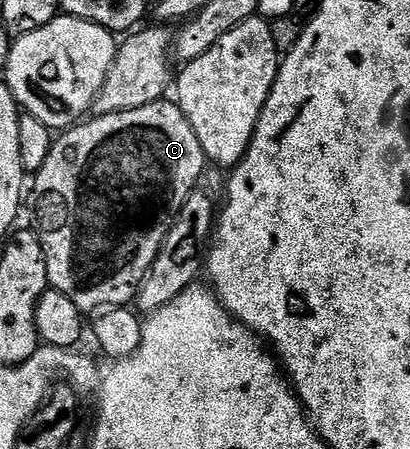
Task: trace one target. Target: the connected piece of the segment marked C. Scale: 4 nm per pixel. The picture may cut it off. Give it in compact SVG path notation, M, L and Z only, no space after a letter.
M160 101L141 105L141 109L129 109L125 113L109 113L108 115L95 115L86 121L80 121L74 127L64 130L63 135L52 142L49 157L45 157L45 165L34 172L35 192L30 192L31 211L35 214L33 230L38 235L41 245L45 249L45 269L47 270L48 284L54 290L65 293L73 305L77 305L84 313L95 313L100 309L128 306L138 296L139 287L143 278L149 273L153 261L159 256L161 245L165 241L168 231L175 223L175 218L181 213L185 201L191 192L200 186L199 178L203 175L203 167L208 166L207 154L201 149L201 141L197 141L197 133L193 133L193 125L181 113L178 102Z

